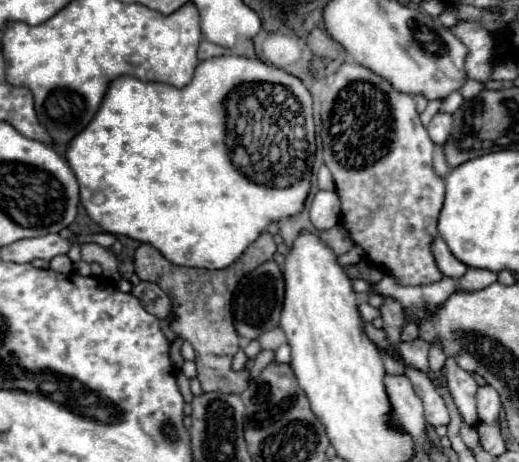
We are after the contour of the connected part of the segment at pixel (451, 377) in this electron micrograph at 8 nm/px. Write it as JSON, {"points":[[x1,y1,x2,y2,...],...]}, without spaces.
{"points":[[447,357,445,361,445,369,447,369,447,383,449,383,449,391,455,399,455,405,459,409,459,413,463,415,463,421,469,425,477,425,479,417,477,417,477,409,475,409,475,393,477,393,477,383,473,381,473,377,463,371,455,357]]}

